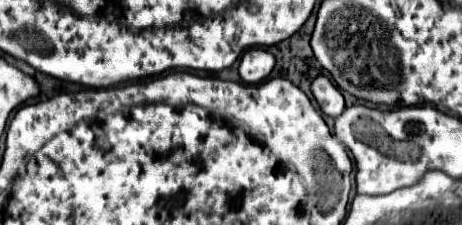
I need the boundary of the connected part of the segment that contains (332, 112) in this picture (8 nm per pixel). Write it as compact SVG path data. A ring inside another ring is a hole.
M319 75L313 85L311 85L311 91L321 107L321 111L329 117L339 117L343 111L345 111L345 99L341 95L341 91L331 83L329 77L325 75Z

